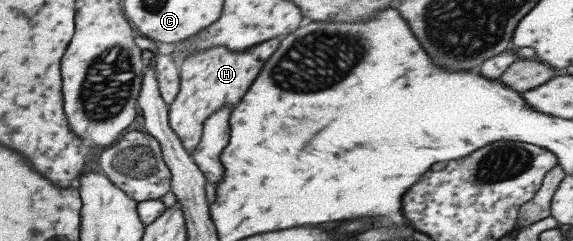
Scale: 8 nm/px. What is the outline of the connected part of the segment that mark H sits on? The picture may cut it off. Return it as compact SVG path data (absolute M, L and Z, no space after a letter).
M281 36L264 40L242 52L230 52L224 46L212 46L208 50L192 52L178 65L179 90L167 108L167 121L180 139L182 148L190 155L196 148L202 132L202 122L222 106L234 107L244 96L250 83L268 57L283 39Z

